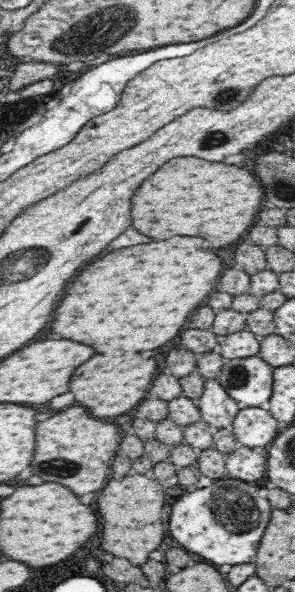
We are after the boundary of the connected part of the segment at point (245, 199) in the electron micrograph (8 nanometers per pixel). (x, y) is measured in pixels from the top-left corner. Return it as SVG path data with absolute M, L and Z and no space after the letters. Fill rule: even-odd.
M175 158L147 178L131 204L131 226L153 240L199 236L202 248L220 248L237 240L262 208L263 190L243 168L199 158Z

